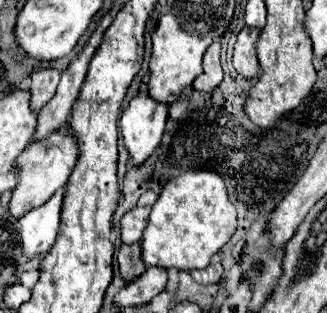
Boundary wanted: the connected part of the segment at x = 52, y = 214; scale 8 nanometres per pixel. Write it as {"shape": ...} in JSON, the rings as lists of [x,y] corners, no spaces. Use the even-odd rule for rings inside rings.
{"shape":[[[65,188],[57,190],[49,202],[39,208],[33,208],[19,218],[19,244],[25,258],[35,258],[41,252],[47,252],[59,232],[59,212],[63,202]]]}

